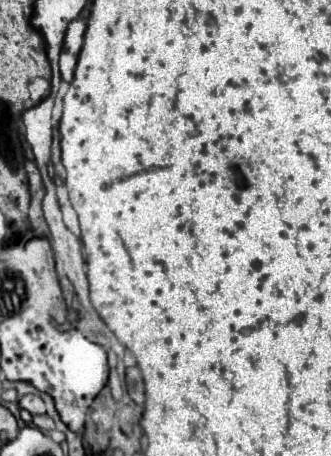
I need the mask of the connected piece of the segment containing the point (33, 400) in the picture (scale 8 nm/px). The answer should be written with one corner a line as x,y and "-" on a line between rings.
26,394
18,400
18,408
20,410
28,410
32,416
36,414
46,414
46,406
44,400
38,394

